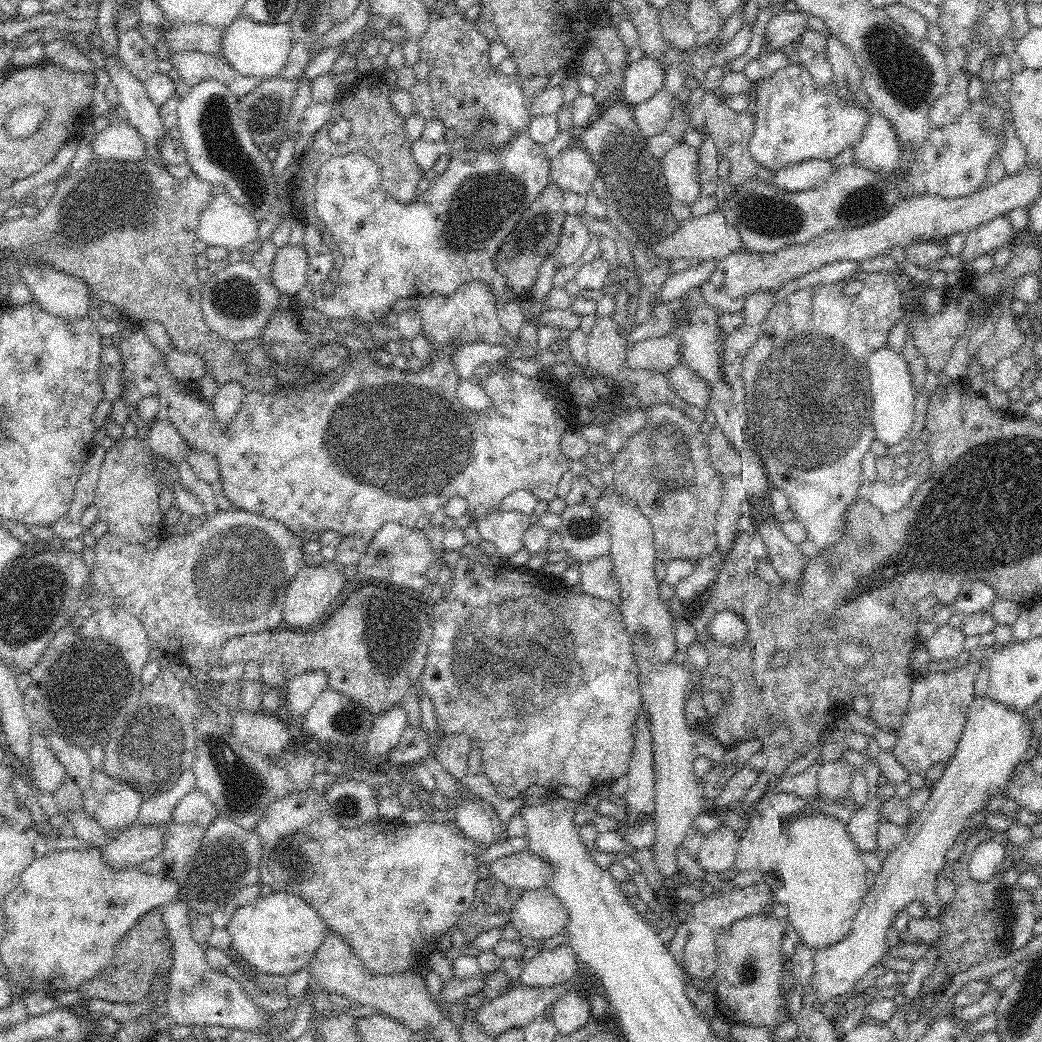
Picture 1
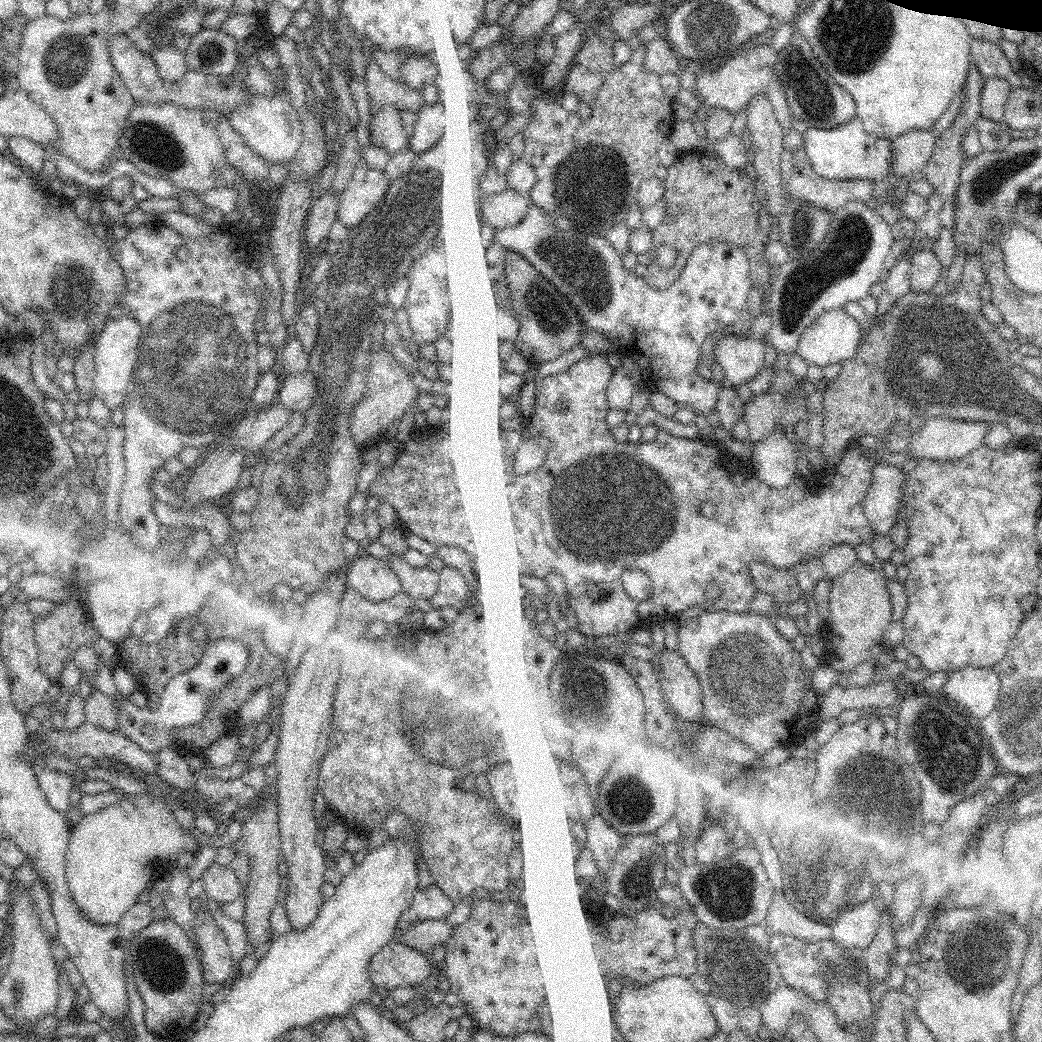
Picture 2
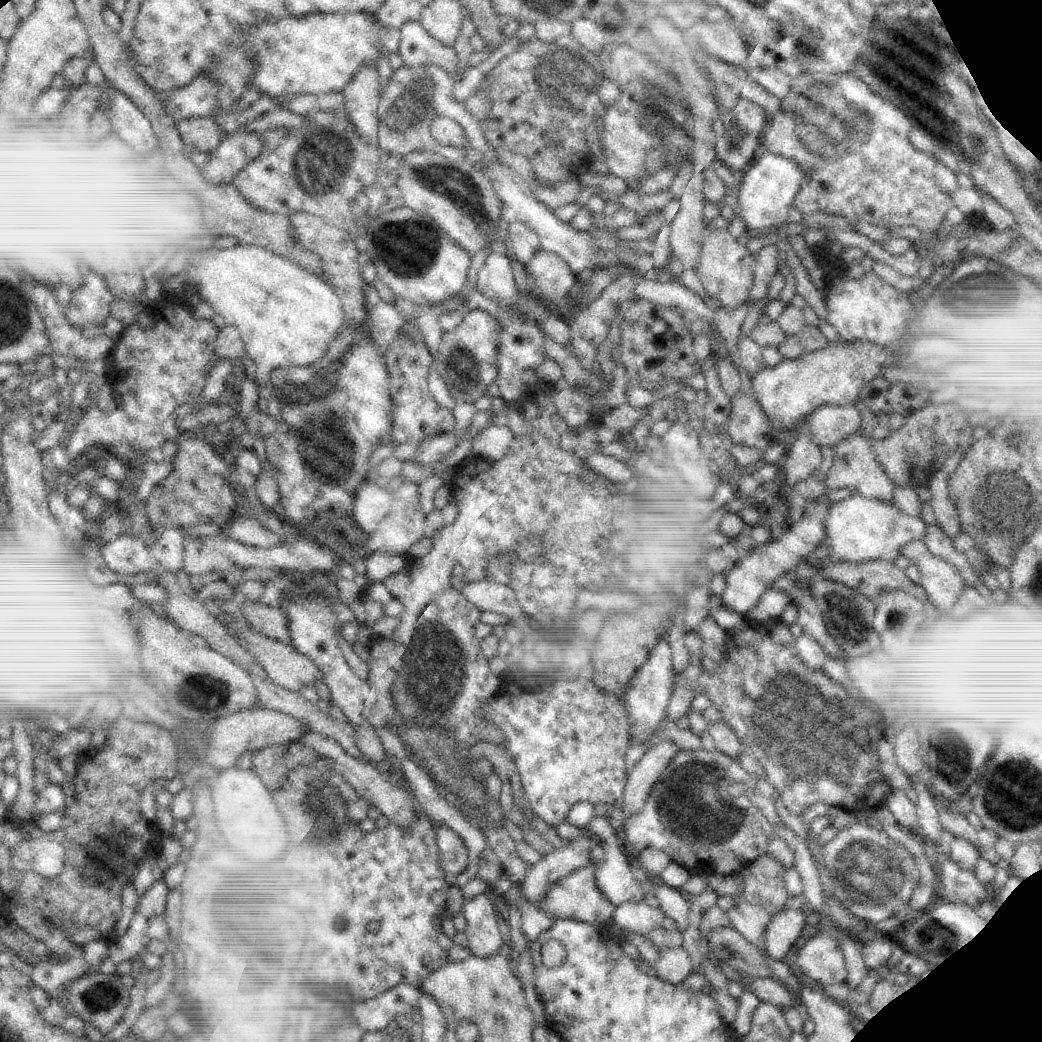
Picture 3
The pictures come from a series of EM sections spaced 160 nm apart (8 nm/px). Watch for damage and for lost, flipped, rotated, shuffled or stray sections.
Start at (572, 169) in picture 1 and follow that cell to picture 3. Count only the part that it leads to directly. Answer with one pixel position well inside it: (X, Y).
(640, 777)

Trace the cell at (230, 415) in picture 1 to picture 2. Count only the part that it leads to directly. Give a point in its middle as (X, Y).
(775, 462)

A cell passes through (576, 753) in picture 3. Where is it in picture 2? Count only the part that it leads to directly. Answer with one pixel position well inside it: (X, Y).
(429, 301)

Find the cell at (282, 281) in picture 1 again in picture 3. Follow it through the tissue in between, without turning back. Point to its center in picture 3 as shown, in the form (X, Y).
(746, 580)

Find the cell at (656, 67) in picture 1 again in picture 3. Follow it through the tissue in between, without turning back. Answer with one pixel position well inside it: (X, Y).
(642, 918)

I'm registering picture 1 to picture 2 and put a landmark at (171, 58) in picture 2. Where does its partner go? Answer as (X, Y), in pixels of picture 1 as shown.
(888, 100)

